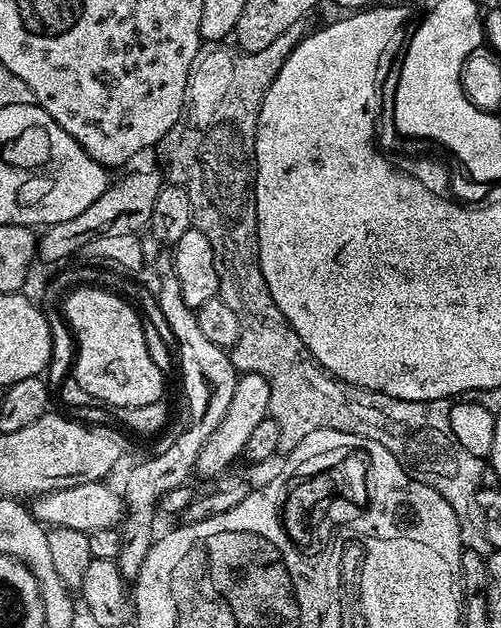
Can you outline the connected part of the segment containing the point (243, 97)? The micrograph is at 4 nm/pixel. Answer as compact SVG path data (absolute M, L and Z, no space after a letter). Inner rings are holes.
M285 31L268 49L260 49L256 53L247 55L241 49L229 51L226 45L210 45L199 50L197 59L190 66L188 81L186 82L186 106L182 118L172 125L172 129L162 139L162 163L166 166L164 175L171 184L185 187L188 201L192 201L194 210L193 226L198 228L212 245L212 253L216 257L218 266L218 286L220 297L236 312L242 320L242 335L238 344L232 348L234 369L239 373L260 373L270 386L270 413L269 418L280 425L279 452L287 453L302 437L314 429L338 429L343 433L363 435L372 441L378 441L401 461L402 466L422 481L430 479L430 475L442 475L438 471L438 455L430 451L430 443L442 443L442 439L450 439L452 429L446 431L446 422L449 421L451 400L433 399L432 401L404 401L396 397L388 397L379 391L357 387L345 383L331 375L320 364L314 367L310 363L312 353L305 347L304 341L291 331L286 319L276 309L272 297L266 288L264 277L260 273L258 264L258 222L256 221L256 205L254 204L254 130L260 117L260 109L276 73L284 65L284 61L292 53L296 42L294 31ZM286 339L286 355L282 351L266 351L261 355L258 352L258 343L270 347L273 343L282 343Z

